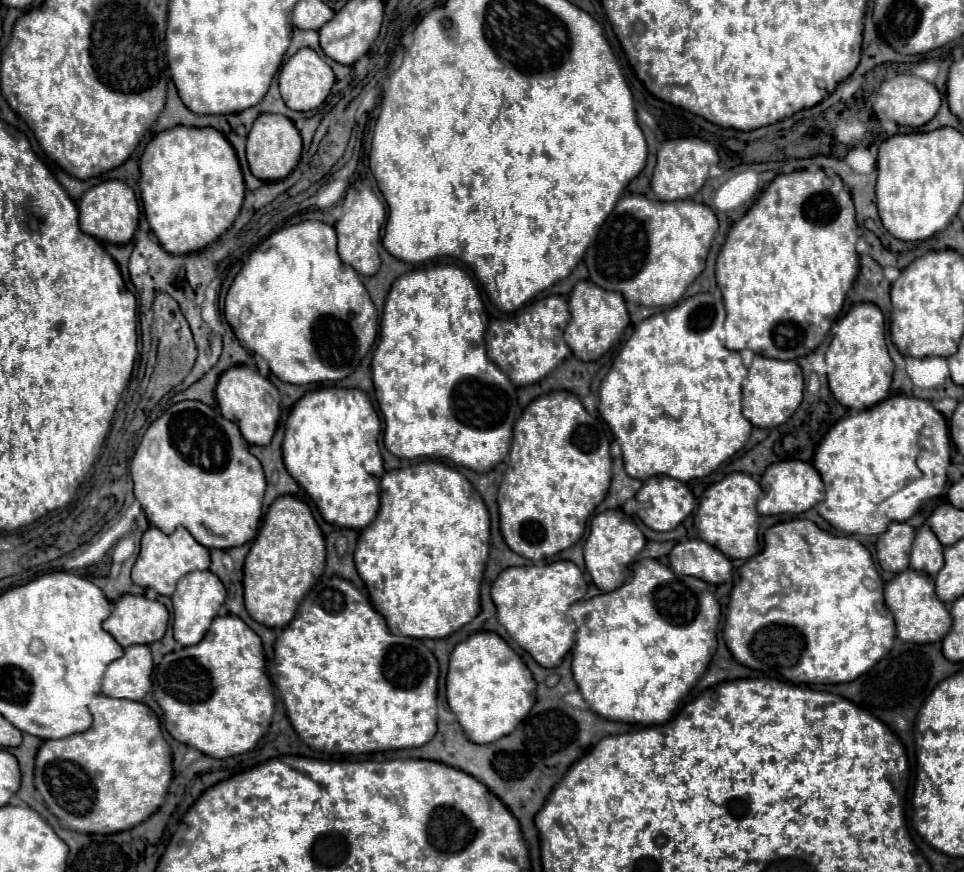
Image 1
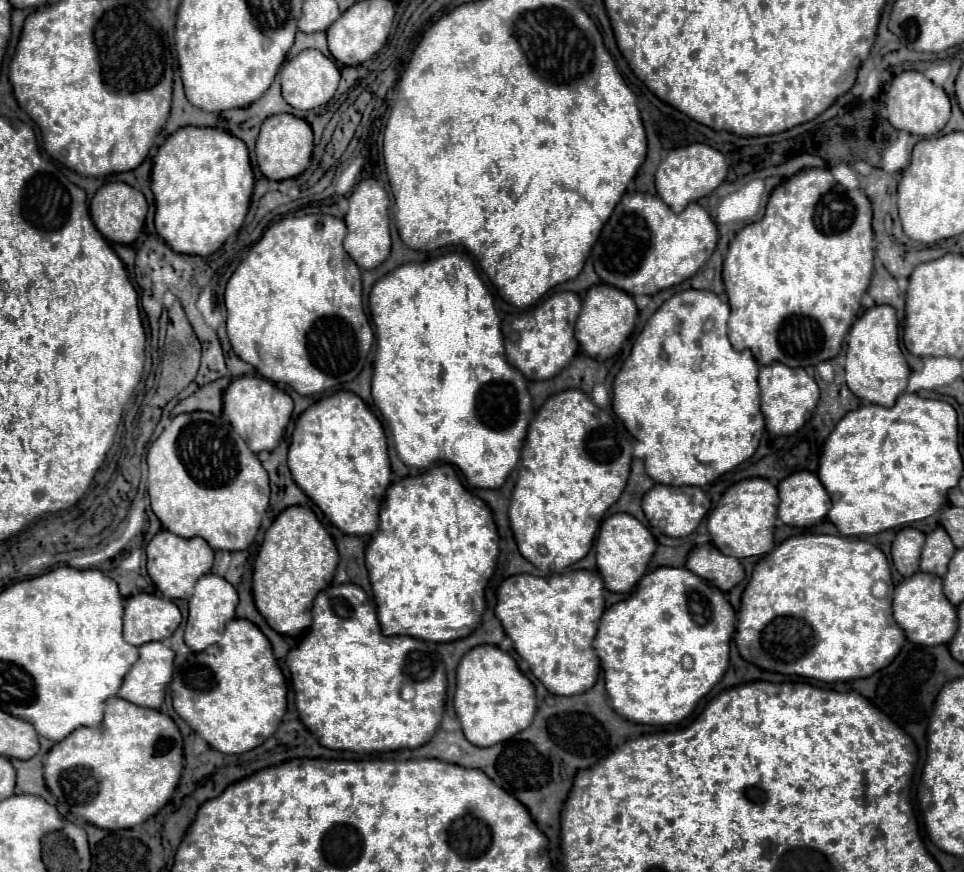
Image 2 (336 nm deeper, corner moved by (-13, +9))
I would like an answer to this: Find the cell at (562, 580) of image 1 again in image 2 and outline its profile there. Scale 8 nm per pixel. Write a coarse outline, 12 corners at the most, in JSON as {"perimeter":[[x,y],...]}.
{"perimeter":[[597,572],[517,574],[495,616],[555,696],[583,694],[601,660]]}

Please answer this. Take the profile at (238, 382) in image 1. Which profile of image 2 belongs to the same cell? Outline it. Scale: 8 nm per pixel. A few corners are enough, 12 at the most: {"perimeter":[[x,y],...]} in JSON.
{"perimeter":[[261,376],[235,378],[223,416],[253,454],[284,437],[293,400]]}

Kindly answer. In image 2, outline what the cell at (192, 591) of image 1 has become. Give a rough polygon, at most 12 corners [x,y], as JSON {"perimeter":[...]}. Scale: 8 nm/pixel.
{"perimeter":[[201,576],[189,598],[185,644],[219,642],[235,618],[237,592],[225,578]]}

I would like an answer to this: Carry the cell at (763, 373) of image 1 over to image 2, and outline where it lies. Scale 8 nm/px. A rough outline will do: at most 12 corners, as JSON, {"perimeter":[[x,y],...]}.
{"perimeter":[[759,368],[765,428],[811,420],[819,388],[803,368]]}

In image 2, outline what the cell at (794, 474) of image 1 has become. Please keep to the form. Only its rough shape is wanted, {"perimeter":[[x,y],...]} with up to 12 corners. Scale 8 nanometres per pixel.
{"perimeter":[[813,472],[779,484],[779,518],[811,528],[829,512]]}

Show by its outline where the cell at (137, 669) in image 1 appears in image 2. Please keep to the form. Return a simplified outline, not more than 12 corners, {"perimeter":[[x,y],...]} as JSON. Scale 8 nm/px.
{"perimeter":[[163,642],[137,648],[119,698],[157,710],[173,676]]}

